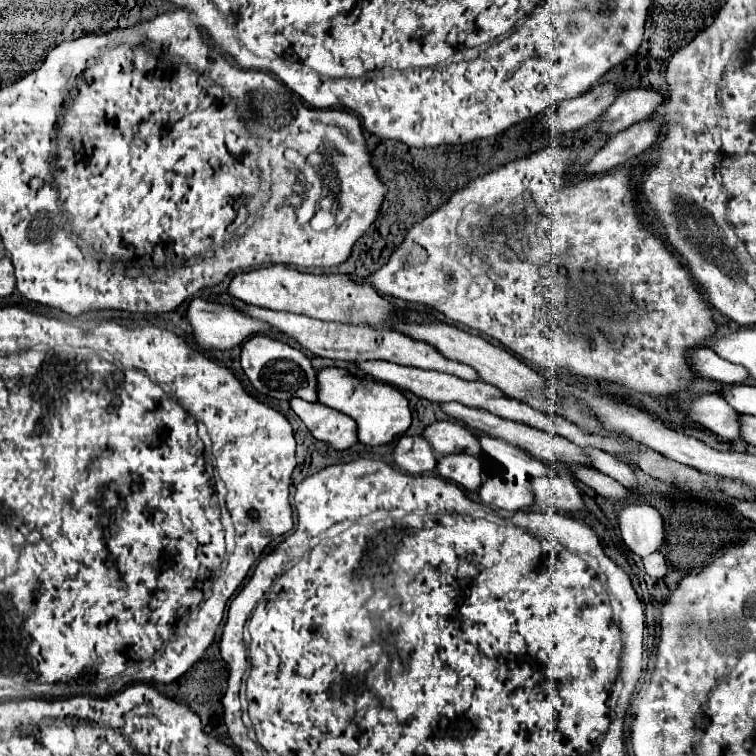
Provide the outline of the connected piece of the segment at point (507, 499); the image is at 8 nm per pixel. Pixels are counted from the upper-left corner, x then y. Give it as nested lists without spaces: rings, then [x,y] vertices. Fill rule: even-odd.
[[[490,476],[480,488],[480,498],[492,508],[518,512],[534,504],[534,494],[524,482],[512,482],[504,476]]]

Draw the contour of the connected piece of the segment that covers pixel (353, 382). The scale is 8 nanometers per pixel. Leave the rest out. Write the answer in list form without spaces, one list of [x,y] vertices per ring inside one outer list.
[[[324,368],[318,372],[318,396],[320,404],[334,408],[342,414],[348,414],[350,418],[356,420],[358,438],[366,446],[390,444],[398,436],[404,436],[404,432],[412,424],[412,410],[408,398],[398,388],[376,380],[370,380],[368,388],[364,388],[358,382],[358,378],[344,368]]]

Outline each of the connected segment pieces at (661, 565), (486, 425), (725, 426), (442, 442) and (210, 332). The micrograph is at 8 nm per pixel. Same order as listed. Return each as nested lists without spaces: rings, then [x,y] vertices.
[[[654,552],[654,554],[646,556],[642,562],[644,562],[644,570],[646,570],[646,574],[648,574],[650,578],[660,580],[660,578],[666,576],[666,570],[668,570],[668,568],[666,568],[664,556],[662,556],[660,552]]]
[[[448,402],[448,404],[442,404],[442,410],[458,420],[458,422],[464,422],[466,426],[470,428],[476,428],[476,430],[482,430],[484,434],[488,436],[494,436],[494,438],[500,438],[504,442],[510,442],[514,446],[520,446],[524,448],[526,452],[530,452],[532,456],[536,458],[542,458],[542,460],[558,460],[558,462],[564,462],[564,464],[572,464],[572,466],[588,466],[588,468],[594,468],[592,466],[592,460],[586,458],[584,450],[580,450],[576,444],[572,444],[570,440],[562,438],[562,436],[554,436],[554,434],[546,434],[544,430],[534,430],[526,424],[520,424],[520,422],[508,422],[508,420],[502,420],[502,418],[496,418],[494,414],[488,414],[486,410],[474,410],[474,408],[468,408],[468,406],[460,406],[458,402]]]
[[[704,394],[692,402],[690,418],[700,426],[708,428],[724,440],[740,440],[738,412],[732,406],[726,406],[726,400],[720,394]]]
[[[434,422],[424,430],[424,438],[430,442],[430,446],[436,450],[436,454],[470,454],[480,458],[482,456],[482,448],[478,438],[468,430],[462,428],[456,422]]]
[[[204,296],[194,298],[190,302],[190,310],[186,312],[186,318],[188,318],[188,322],[194,328],[194,340],[202,348],[214,348],[214,350],[232,350],[234,346],[242,344],[246,338],[250,338],[254,334],[272,334],[274,332],[268,324],[250,318],[248,314],[236,310],[232,304],[206,300]]]

